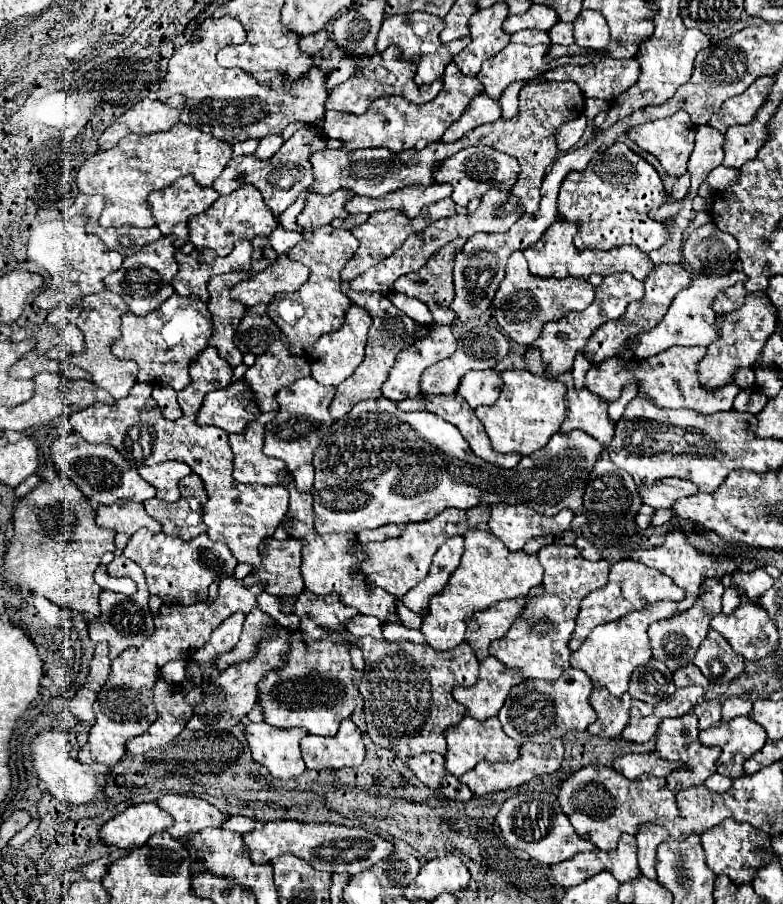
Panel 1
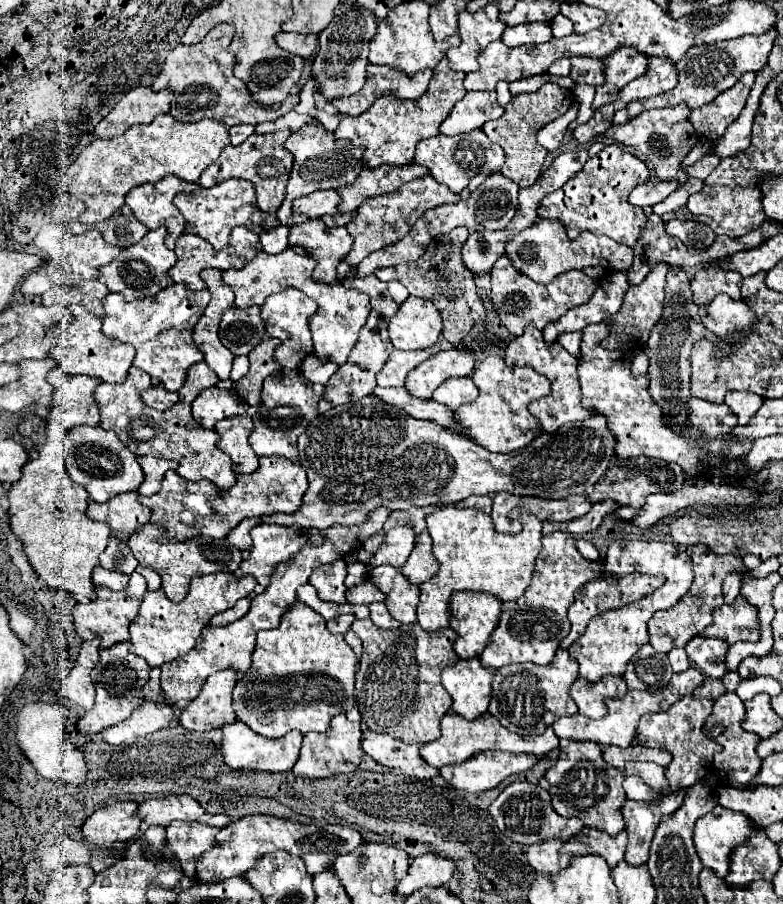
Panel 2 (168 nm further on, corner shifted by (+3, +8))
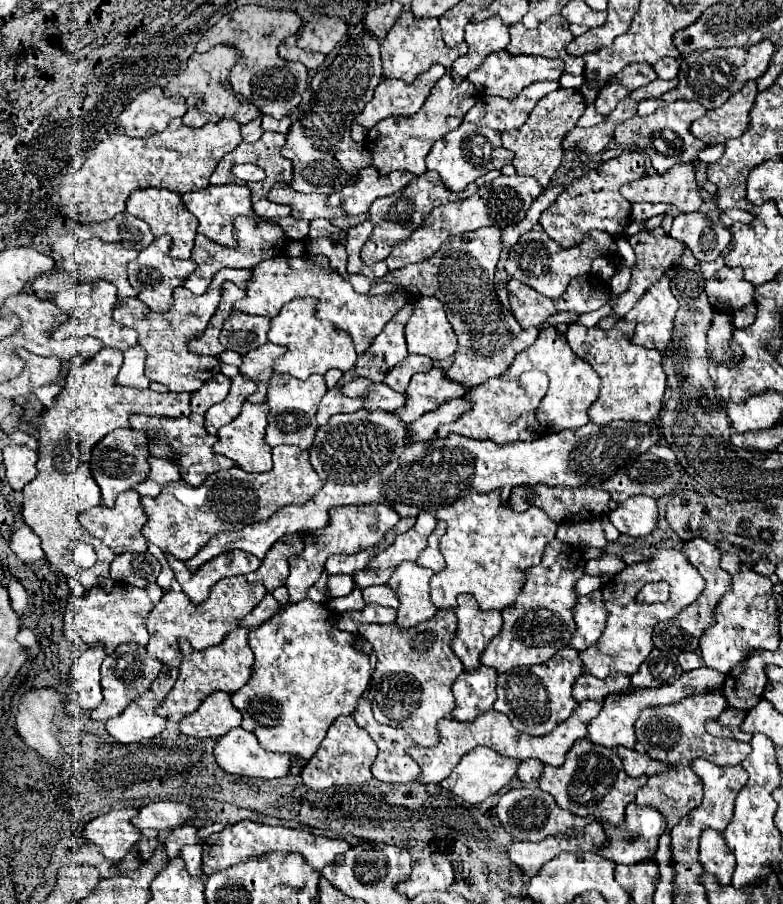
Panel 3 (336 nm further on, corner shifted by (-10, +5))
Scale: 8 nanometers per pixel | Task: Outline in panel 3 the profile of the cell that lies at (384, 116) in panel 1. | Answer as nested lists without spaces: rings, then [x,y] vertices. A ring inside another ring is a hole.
[[[446,71],[446,75],[436,81],[428,99],[424,101],[424,107],[416,115],[384,119],[382,123],[378,123],[374,129],[368,131],[364,145],[372,153],[372,165],[378,169],[380,175],[388,175],[390,171],[396,169],[406,169],[414,175],[426,173],[424,159],[432,149],[432,145],[462,123],[464,115],[474,107],[476,99],[478,93],[468,79],[464,79],[462,83],[454,83],[450,73]]]

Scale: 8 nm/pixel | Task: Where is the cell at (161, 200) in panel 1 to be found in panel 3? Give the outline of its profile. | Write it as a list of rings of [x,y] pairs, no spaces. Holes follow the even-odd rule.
[[[138,189],[128,197],[126,211],[130,215],[146,221],[154,235],[166,235],[168,233],[172,237],[170,253],[174,255],[174,259],[188,259],[190,257],[198,223],[196,223],[196,217],[184,207],[178,193],[172,193],[172,191],[166,191],[166,189]]]

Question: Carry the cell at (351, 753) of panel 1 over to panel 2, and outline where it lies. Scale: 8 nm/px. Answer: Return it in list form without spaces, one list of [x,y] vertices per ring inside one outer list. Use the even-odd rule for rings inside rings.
[[[337,714],[331,720],[331,726],[323,734],[307,732],[303,736],[303,746],[297,764],[293,766],[295,776],[307,776],[307,778],[327,778],[335,774],[355,772],[361,762],[361,726],[359,722],[349,722],[345,714]]]

